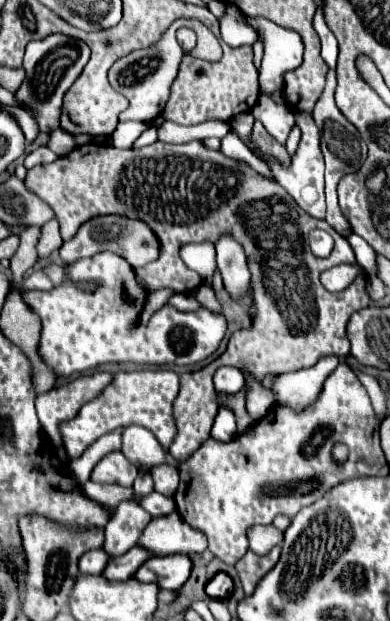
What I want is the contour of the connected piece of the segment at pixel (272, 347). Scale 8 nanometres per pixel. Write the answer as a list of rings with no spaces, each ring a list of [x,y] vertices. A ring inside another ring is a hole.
[[[154,142],[144,148],[128,150],[110,144],[86,144],[50,164],[30,168],[24,180],[26,188],[54,210],[64,240],[72,238],[82,222],[102,214],[118,214],[146,222],[160,242],[160,258],[136,272],[148,292],[164,286],[174,288],[176,292],[192,292],[198,288],[200,276],[190,270],[178,254],[184,244],[216,244],[220,236],[232,234],[244,248],[252,276],[250,284],[256,316],[250,328],[236,330],[230,336],[228,348],[220,358],[198,372],[180,376],[180,394],[174,400],[178,436],[170,446],[170,454],[176,462],[188,460],[192,452],[210,438],[210,428],[218,412],[212,384],[214,370],[220,366],[236,366],[250,374],[260,374],[260,370],[264,370],[260,378],[266,378],[310,368],[324,356],[336,354],[338,358],[344,358],[350,352],[346,324],[354,312],[370,304],[364,290],[366,276],[358,276],[354,284],[340,292],[328,292],[320,284],[320,272],[326,268],[356,262],[348,240],[328,226],[326,220],[304,214],[280,184],[264,180],[246,164],[242,182],[234,178],[234,172],[238,170],[242,170],[242,162],[230,160],[222,152],[208,150],[200,142],[180,146]],[[166,174],[172,174],[174,180],[164,178],[160,182],[160,176]],[[198,178],[202,178],[202,184],[196,184]],[[314,228],[320,228],[334,238],[334,248],[328,258],[318,258],[310,250],[308,234]]]

